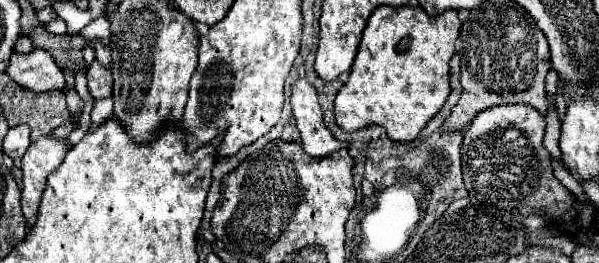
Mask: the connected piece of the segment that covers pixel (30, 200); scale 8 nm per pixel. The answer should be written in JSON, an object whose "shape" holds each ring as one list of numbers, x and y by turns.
{"shape":[[40,136,38,140,34,140,24,158,22,158,22,212,28,220,28,228,32,228,32,224,36,222,38,216,38,204,46,186,46,178,52,170,56,170,66,152,68,152,70,144,66,138,58,140,52,136]]}

